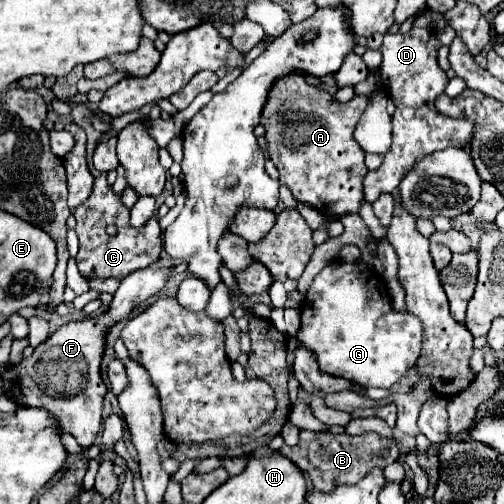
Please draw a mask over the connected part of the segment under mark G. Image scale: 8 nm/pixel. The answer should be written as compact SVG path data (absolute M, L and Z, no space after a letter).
M332 260L332 262L314 278L314 282L312 282L312 286L310 286L310 290L308 290L308 294L306 294L306 300L304 300L304 306L302 306L302 326L300 326L300 332L296 334L296 338L298 338L306 348L310 348L310 350L316 354L322 372L328 372L328 374L332 374L332 376L342 376L342 378L346 378L346 380L350 380L350 382L362 386L362 388L390 388L390 386L394 386L394 384L408 372L408 368L412 368L412 366L416 364L416 360L418 360L418 356L420 356L420 348L422 348L422 324L420 324L420 320L416 320L416 316L412 316L410 312L406 312L406 310L396 310L388 300L390 300L390 296L388 296L388 292L386 292L386 288L384 288L382 280L380 280L380 278L376 276L376 272L372 272L366 264L362 264L362 262L348 264L348 262L342 262L342 260Z

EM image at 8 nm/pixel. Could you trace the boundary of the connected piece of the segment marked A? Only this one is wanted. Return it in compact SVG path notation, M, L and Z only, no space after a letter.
M300 72L282 76L280 80L276 80L276 84L272 84L268 92L260 124L266 130L270 160L280 172L280 182L290 188L290 192L298 202L306 202L314 206L320 214L332 216L332 218L338 218L344 214L358 214L364 202L362 180L368 168L364 164L364 150L356 144L352 134L366 108L366 96L354 96L350 102L340 104L326 90L312 88L312 84L304 80L304 76L306 74L300 74Z

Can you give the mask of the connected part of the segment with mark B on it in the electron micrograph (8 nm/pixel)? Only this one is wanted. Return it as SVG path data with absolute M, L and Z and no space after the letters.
M300 432L300 444L292 448L280 448L284 456L288 456L292 462L298 462L298 466L308 472L312 478L312 484L318 492L330 494L336 486L352 486L358 484L360 478L364 478L372 468L386 468L392 462L398 460L398 446L392 438L380 438L378 434L362 434L362 436L346 436L346 440L336 440L336 434L330 432Z

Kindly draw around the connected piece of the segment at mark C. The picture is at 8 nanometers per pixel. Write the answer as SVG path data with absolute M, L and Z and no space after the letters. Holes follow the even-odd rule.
M106 174L96 176L90 198L76 208L74 218L76 218L76 234L80 240L76 264L84 278L90 278L90 274L92 274L98 278L122 280L136 270L148 268L162 254L158 220L150 218L142 228L132 228L130 226L130 208L126 208L124 202L120 200L120 196L114 194L112 186L106 180ZM110 224L114 224L118 228L118 232L114 236L108 236L108 232L106 232L106 228Z

